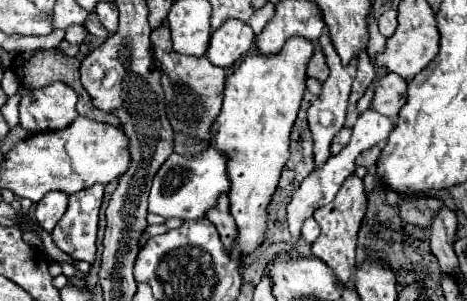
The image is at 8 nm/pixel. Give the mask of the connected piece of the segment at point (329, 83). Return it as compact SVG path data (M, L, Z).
M321 35L319 37L319 45L327 57L327 65L331 69L331 75L329 79L323 83L323 91L321 95L315 99L315 103L307 109L307 121L309 121L309 129L311 129L311 135L313 135L313 155L315 155L315 169L319 169L329 157L331 157L331 141L335 137L335 133L339 133L345 125L345 115L347 115L347 99L349 99L349 93L351 93L351 85L353 85L353 77L355 77L355 71L353 67L357 67L357 61L351 61L351 65L343 67L341 65L341 59L339 55L335 53L333 45L331 45L331 39L329 35Z

